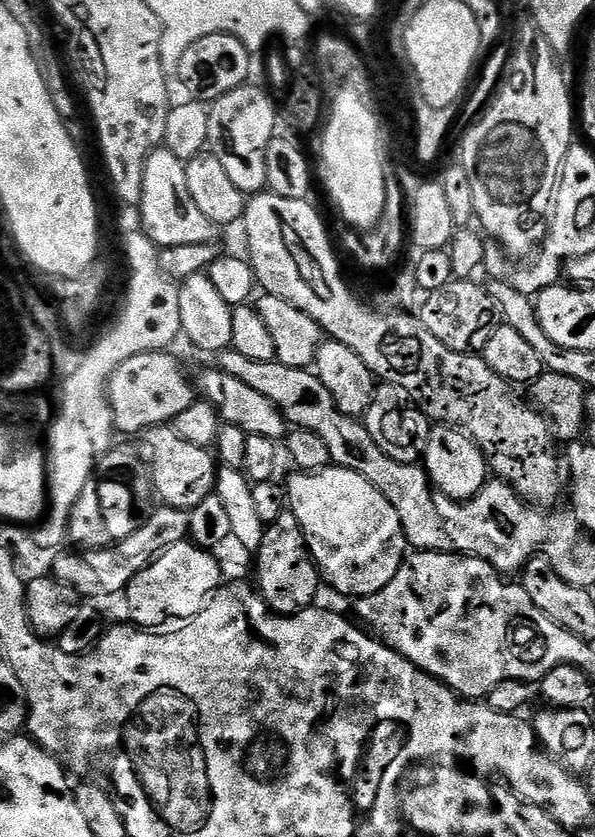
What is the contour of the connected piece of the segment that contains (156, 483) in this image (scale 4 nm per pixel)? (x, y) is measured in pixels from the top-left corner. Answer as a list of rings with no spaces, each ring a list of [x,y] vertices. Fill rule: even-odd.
[[[171,426],[150,428],[143,433],[143,455],[151,469],[152,487],[155,495],[160,496],[165,505],[170,508],[191,510],[202,502],[202,498],[213,495],[216,486],[218,460],[207,448],[199,448],[190,442],[182,442],[178,434],[174,434]]]

